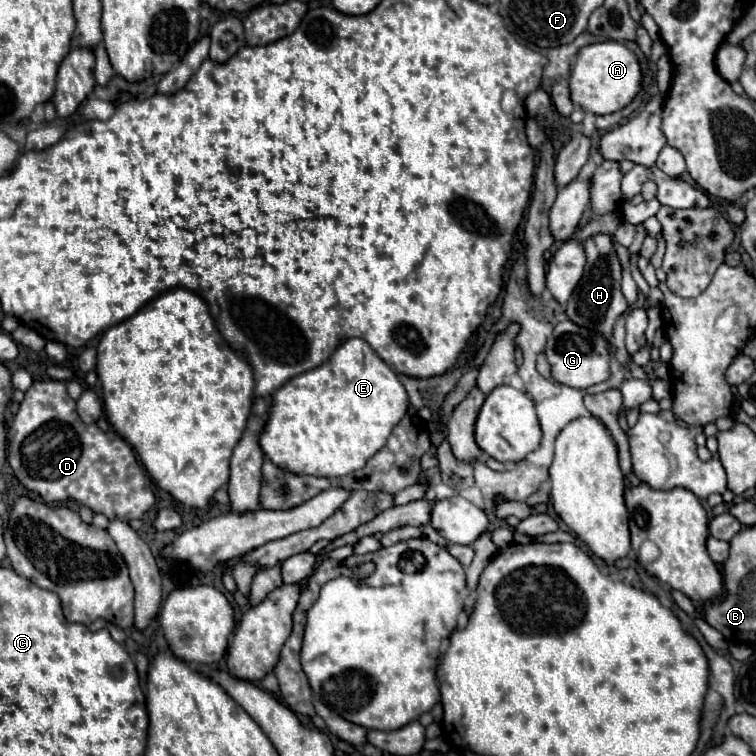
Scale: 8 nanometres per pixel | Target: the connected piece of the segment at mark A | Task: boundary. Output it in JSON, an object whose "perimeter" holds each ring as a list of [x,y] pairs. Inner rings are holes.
{"perimeter":[[[602,41],[580,49],[570,73],[570,97],[584,111],[608,115],[624,109],[642,89],[642,67],[638,57],[618,41]]]}

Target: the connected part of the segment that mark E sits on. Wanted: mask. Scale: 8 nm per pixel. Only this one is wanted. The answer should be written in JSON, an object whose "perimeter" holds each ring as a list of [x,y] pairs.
{"perimeter":[[[348,339],[332,353],[330,361],[312,371],[296,375],[272,397],[274,405],[270,409],[266,429],[260,437],[260,445],[266,457],[274,465],[280,465],[290,473],[326,479],[338,479],[356,469],[362,469],[366,461],[386,445],[392,429],[402,421],[410,407],[408,393],[400,383],[398,375],[362,339]]]}

